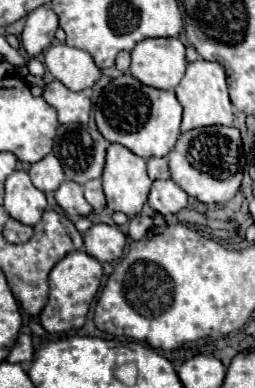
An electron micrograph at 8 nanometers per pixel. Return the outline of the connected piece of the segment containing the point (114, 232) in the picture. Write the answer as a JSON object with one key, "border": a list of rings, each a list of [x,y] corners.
{"border":[[[100,222],[100,224],[94,224],[90,230],[86,230],[82,238],[84,238],[86,252],[100,262],[114,262],[124,254],[126,236],[118,226]]]}

